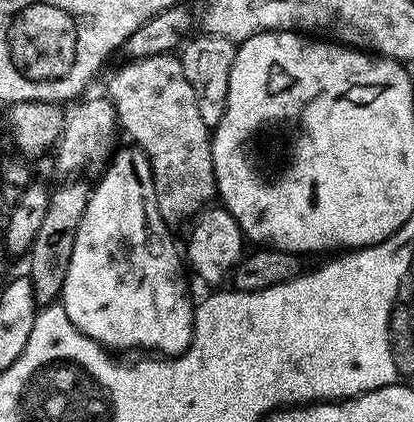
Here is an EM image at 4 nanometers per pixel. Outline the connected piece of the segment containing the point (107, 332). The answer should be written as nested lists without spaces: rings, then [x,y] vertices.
[[[127,144],[124,150],[119,148],[112,153],[105,169],[103,179],[94,183],[85,216],[77,228],[77,244],[73,244],[73,260],[69,260],[69,276],[65,276],[61,305],[81,333],[108,351],[139,350],[135,352],[154,352],[159,356],[184,354],[195,334],[195,306],[187,295],[180,247],[179,250],[175,247],[167,232],[168,223],[157,208],[147,154]]]

